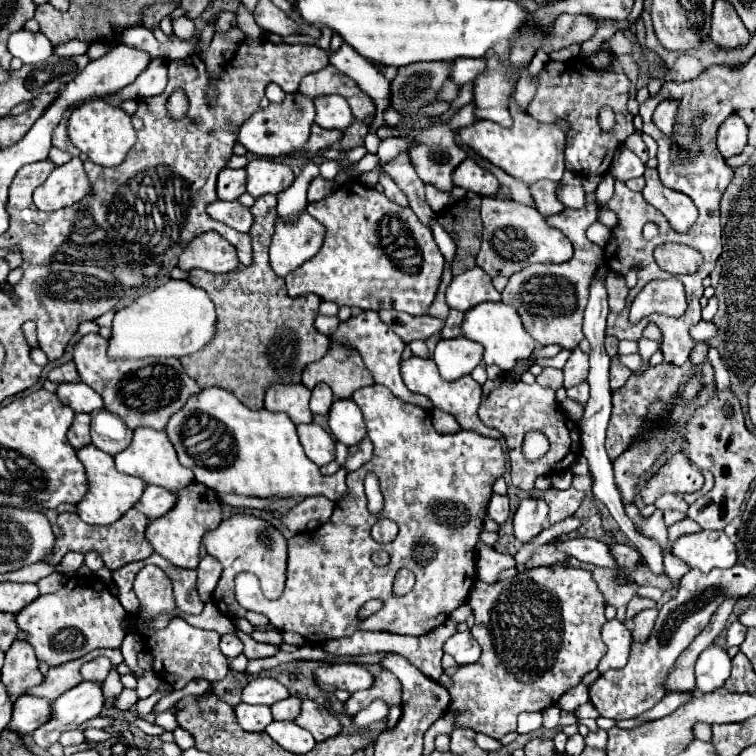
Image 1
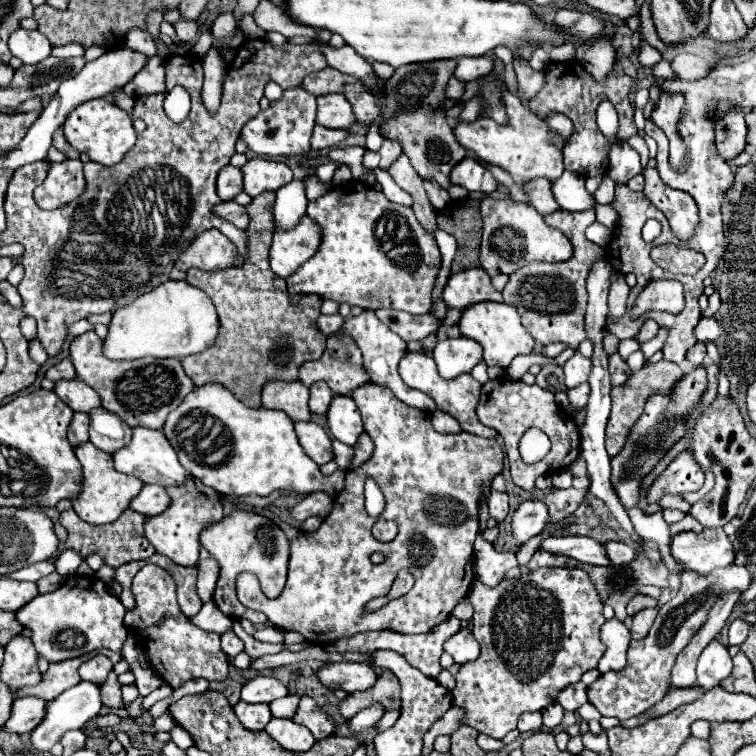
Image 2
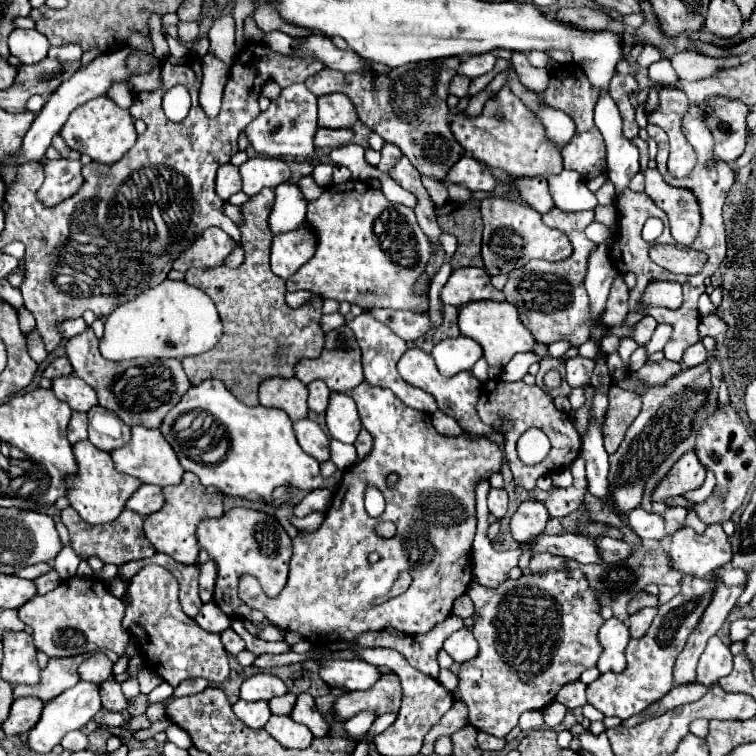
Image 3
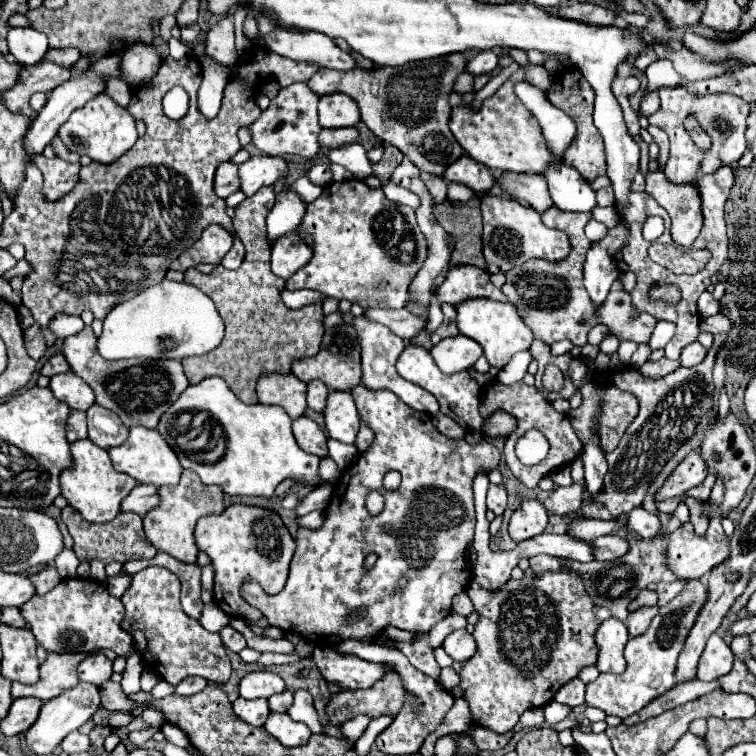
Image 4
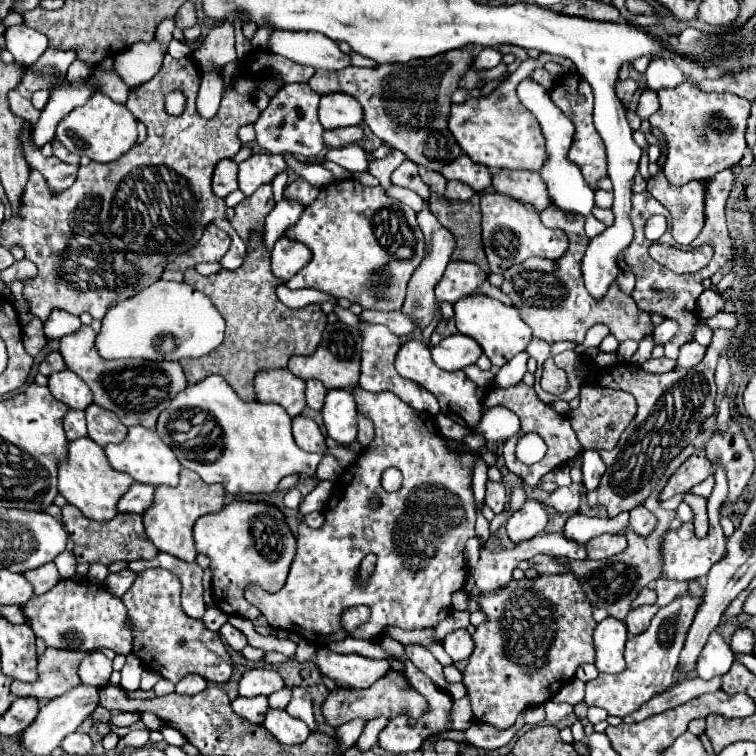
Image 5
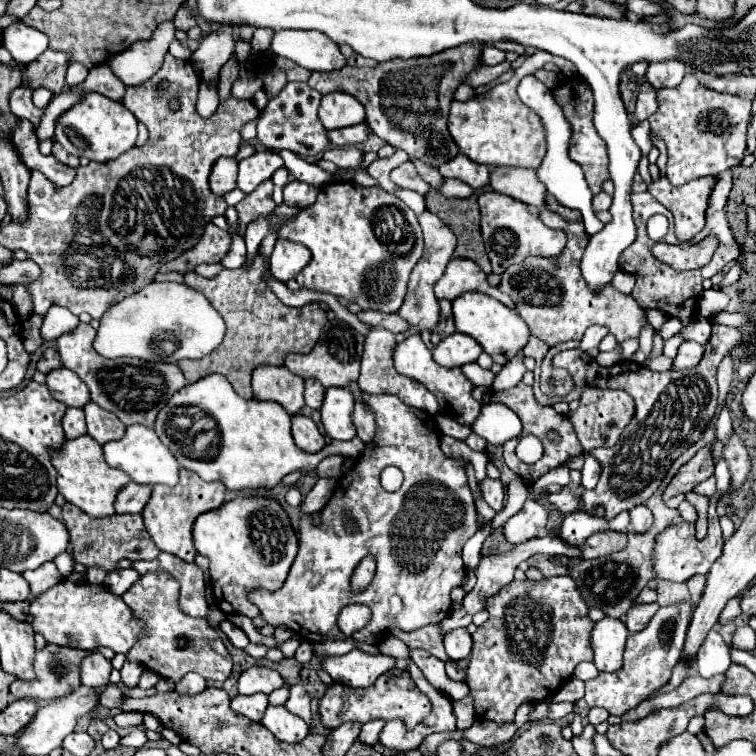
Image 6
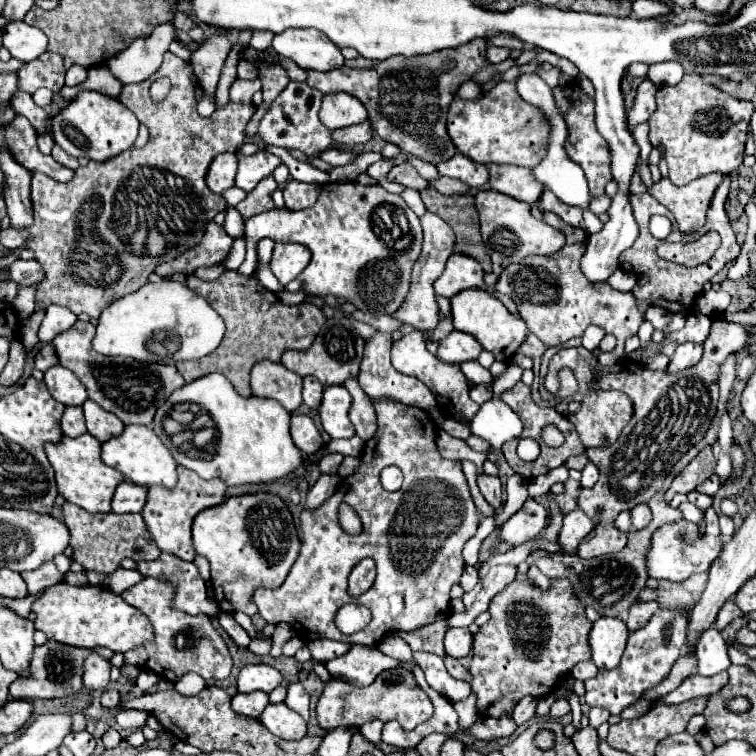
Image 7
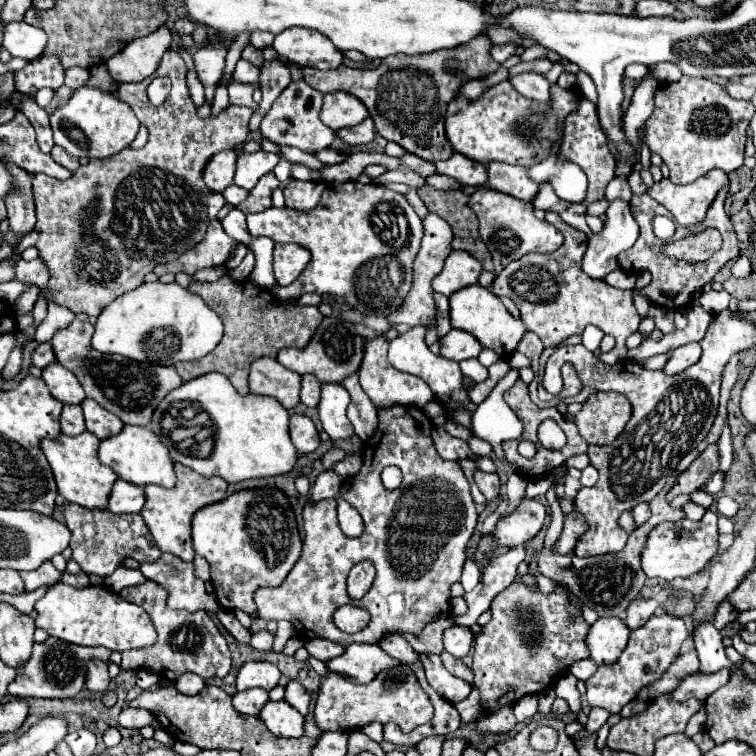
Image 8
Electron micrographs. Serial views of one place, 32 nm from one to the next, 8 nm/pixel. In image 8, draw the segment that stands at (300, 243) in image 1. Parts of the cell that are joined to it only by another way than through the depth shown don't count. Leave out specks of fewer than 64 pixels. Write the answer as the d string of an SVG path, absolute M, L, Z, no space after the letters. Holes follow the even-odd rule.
M276 244L274 246L274 276L280 286L294 282L306 264L310 262L310 252L298 244Z

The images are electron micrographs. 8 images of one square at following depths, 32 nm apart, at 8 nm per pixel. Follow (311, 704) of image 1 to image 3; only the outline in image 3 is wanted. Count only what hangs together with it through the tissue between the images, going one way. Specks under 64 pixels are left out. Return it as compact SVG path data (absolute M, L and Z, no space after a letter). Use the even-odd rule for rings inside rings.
M298 694L298 702L296 702L294 710L292 710L292 720L308 726L310 732L312 732L316 738L328 736L328 732L330 732L330 724L328 724L328 722L324 720L324 716L316 710L314 698L308 696L308 694Z

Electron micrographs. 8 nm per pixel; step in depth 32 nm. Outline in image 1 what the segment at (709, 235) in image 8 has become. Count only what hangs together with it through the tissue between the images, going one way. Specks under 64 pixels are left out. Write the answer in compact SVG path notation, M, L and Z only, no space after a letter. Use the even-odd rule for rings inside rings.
M674 242L660 244L654 250L654 258L662 270L674 276L676 274L694 274L698 266L702 264L700 252L696 252L694 248L686 244L674 244Z

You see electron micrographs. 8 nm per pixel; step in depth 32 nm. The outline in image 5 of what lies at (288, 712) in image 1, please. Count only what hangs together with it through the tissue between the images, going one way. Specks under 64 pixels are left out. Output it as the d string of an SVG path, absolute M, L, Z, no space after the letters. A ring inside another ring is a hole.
M282 688L280 692L274 692L272 696L268 696L272 708L286 708L290 698L292 698L292 690L290 688Z

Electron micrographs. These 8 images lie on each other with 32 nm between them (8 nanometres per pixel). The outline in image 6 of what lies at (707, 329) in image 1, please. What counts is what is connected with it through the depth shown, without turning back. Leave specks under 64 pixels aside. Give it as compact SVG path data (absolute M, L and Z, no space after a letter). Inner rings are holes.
M720 312L718 316L710 318L710 324L716 326L716 324L722 324L722 326L740 326L742 322L746 322L746 318L742 314L730 314L730 312Z

